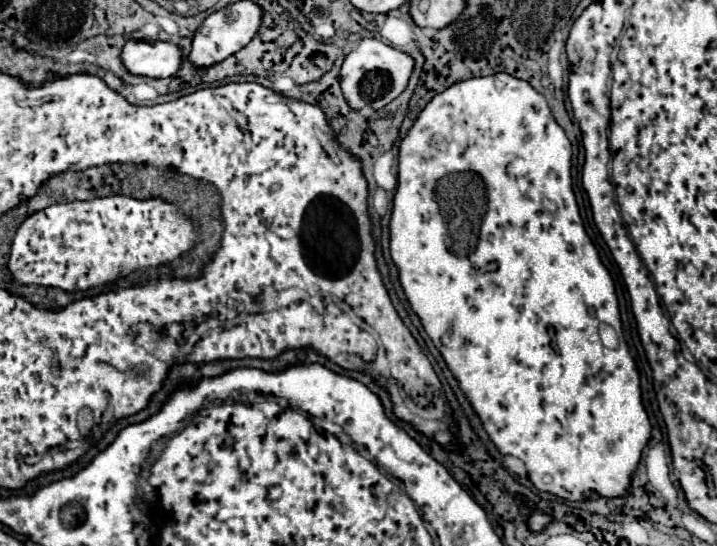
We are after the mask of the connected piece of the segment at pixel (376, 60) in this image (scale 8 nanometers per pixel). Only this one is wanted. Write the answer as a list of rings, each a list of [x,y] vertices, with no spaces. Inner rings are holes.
[[[361,39],[359,45],[345,57],[341,67],[339,79],[341,79],[343,95],[355,111],[363,107],[381,109],[405,91],[413,67],[415,67],[415,59],[411,55],[397,51],[379,39]]]

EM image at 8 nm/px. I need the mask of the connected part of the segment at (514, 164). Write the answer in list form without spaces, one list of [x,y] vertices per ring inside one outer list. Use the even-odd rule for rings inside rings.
[[[495,73],[489,77],[473,77],[467,81],[459,81],[449,89],[445,89],[443,93],[435,95],[427,103],[427,107],[421,111],[415,125],[411,127],[409,135],[399,145],[399,177],[397,177],[399,187],[393,199],[393,215],[391,215],[391,259],[399,269],[399,281],[405,289],[405,295],[413,311],[419,315],[427,335],[433,339],[443,359],[447,361],[449,369],[457,377],[459,387],[471,401],[473,409],[477,411],[485,431],[489,433],[497,449],[503,455],[519,457],[527,465],[529,479],[539,491],[549,491],[569,501],[583,501],[591,495],[619,497],[629,493],[631,473],[637,469],[637,463],[641,461],[641,449],[651,439],[651,423],[641,403],[639,373],[633,357],[629,355],[627,343],[623,339],[613,279],[609,271],[603,267],[603,263],[599,261],[597,249],[593,247],[589,235],[585,233],[583,221],[579,217],[579,207],[571,189],[569,171],[571,171],[571,143],[565,131],[553,119],[545,97],[537,93],[527,81],[517,79],[509,73]],[[543,199],[553,201],[557,209],[553,213],[547,211],[543,207]],[[553,301],[563,301],[563,315],[559,315],[559,319],[555,317],[555,321],[569,321],[569,325],[581,325],[579,347],[559,351],[559,355],[563,357],[563,367],[561,367],[561,357],[557,357],[557,353],[551,349],[551,339],[547,335],[547,325],[553,313]],[[599,323],[607,323],[617,331],[619,335],[617,349],[611,351],[601,343]]]

